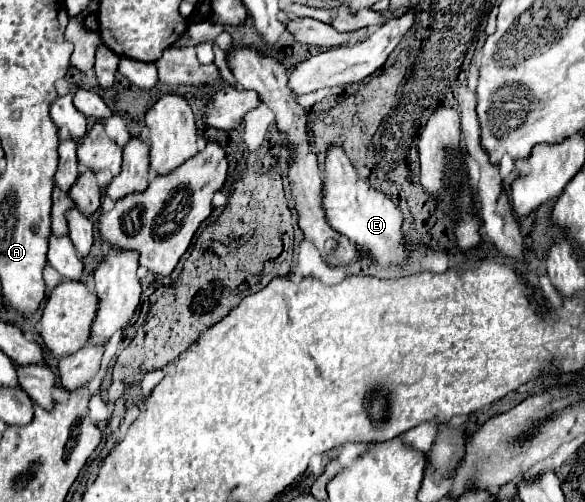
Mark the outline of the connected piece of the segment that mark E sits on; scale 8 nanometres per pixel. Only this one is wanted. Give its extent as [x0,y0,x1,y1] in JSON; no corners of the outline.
[320,145,406,267]

